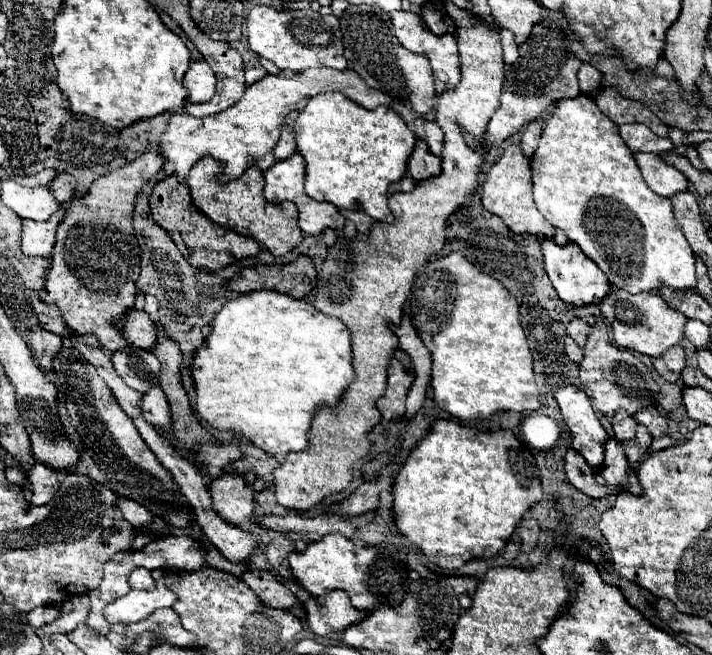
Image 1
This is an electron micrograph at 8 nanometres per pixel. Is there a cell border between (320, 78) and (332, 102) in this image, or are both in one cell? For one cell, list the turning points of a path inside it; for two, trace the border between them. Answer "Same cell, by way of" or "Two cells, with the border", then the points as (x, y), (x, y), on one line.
Two cells, with the border (299, 112), (303, 111), (303, 108), (306, 107), (312, 97), (327, 92), (342, 93), (348, 99), (371, 110)

